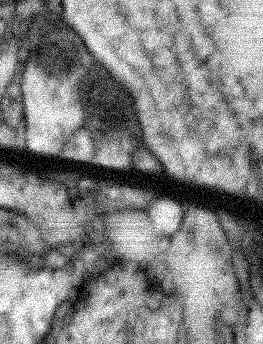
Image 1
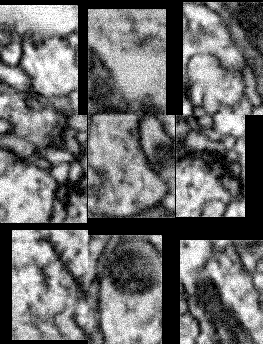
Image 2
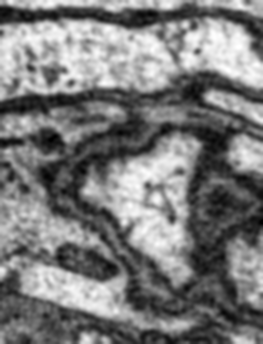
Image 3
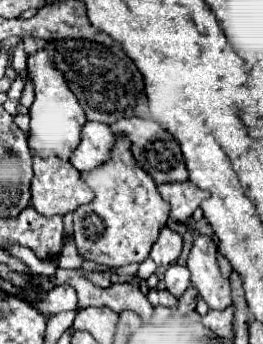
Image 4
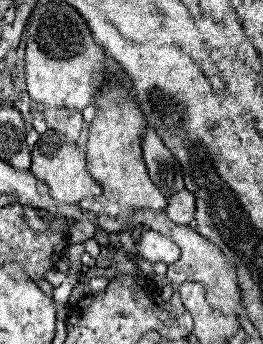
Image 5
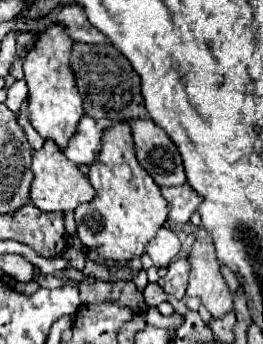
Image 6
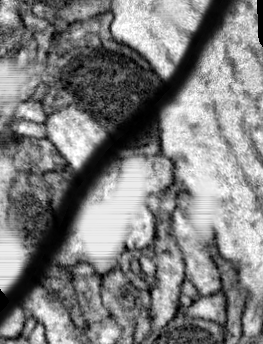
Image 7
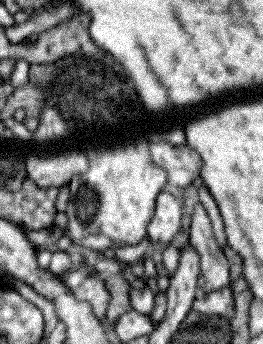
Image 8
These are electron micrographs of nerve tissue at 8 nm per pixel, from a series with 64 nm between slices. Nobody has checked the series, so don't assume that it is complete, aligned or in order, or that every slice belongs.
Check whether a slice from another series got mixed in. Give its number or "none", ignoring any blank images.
3

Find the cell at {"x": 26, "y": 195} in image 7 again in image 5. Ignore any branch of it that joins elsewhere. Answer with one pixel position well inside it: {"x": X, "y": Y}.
{"x": 4, "y": 132}

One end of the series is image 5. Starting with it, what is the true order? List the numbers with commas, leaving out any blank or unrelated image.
5, 2, 1, 6, 4, 8, 7

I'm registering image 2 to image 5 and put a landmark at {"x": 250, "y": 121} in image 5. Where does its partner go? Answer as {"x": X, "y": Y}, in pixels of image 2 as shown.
{"x": 254, "y": 246}

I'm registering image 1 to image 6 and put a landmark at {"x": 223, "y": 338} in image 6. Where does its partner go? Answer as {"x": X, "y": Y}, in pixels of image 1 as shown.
{"x": 225, "y": 316}

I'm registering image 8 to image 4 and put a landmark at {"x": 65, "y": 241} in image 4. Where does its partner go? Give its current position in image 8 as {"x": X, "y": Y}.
{"x": 62, "y": 213}

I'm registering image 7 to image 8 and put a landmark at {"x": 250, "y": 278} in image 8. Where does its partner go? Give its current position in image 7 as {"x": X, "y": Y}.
{"x": 243, "y": 288}

